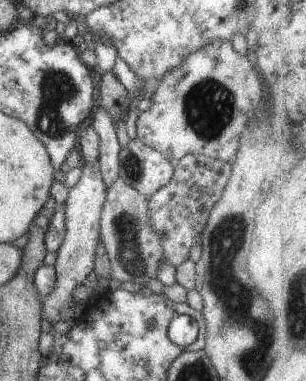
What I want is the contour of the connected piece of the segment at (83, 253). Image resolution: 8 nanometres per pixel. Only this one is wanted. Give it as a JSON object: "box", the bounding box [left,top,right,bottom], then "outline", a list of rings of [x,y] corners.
{"box":[40,163,106,325],"outline":[[[80,163],[82,172],[76,185],[69,187],[68,196],[64,202],[64,220],[66,232],[62,244],[57,249],[57,257],[54,263],[56,271],[56,286],[54,291],[45,297],[41,297],[40,307],[45,312],[43,318],[53,325],[61,322],[60,311],[73,303],[71,291],[82,285],[83,279],[89,275],[93,265],[94,247],[100,237],[99,216],[103,205],[106,187],[104,186],[99,167],[97,165]]]}

